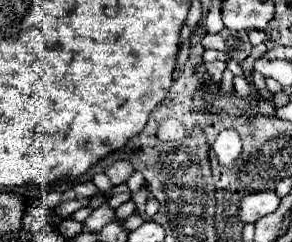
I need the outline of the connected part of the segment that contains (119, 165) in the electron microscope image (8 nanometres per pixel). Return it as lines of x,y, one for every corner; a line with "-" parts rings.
120,159
120,161
114,161
114,163
110,163
106,169
104,169
104,173
110,177
110,181
114,183
114,185
120,185
120,183
126,183
126,179
132,175
132,165
128,163
128,161
124,161
124,159

